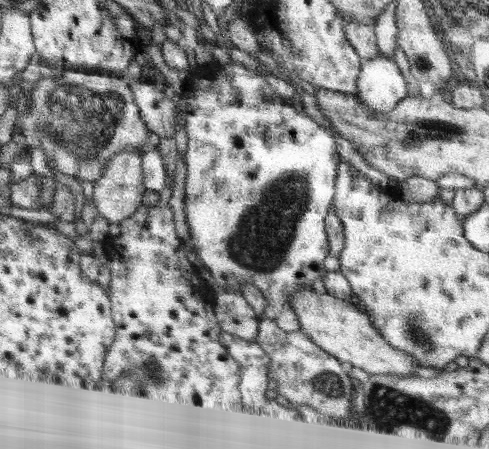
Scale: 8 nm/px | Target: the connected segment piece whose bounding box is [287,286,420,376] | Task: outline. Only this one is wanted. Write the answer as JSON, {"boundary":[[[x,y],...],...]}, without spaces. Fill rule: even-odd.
{"boundary":[[[309,286],[296,289],[287,305],[298,316],[303,334],[312,339],[316,346],[331,354],[340,362],[349,363],[351,367],[362,368],[369,374],[414,375],[420,362],[402,350],[396,350],[371,322],[355,300],[343,300],[331,294],[318,294]]]}

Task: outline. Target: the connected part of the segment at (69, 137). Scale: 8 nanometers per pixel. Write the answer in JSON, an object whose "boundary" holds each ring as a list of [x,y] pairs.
{"boundary":[[[68,71],[65,72],[65,76],[61,76],[60,79],[45,79],[42,80],[40,86],[34,94],[34,102],[30,104],[30,112],[28,115],[23,115],[18,118],[16,124],[15,133],[13,134],[13,140],[15,142],[24,142],[25,146],[30,150],[33,147],[41,147],[46,150],[45,154],[48,158],[48,164],[52,168],[72,176],[79,176],[82,180],[97,182],[100,178],[105,175],[108,163],[114,158],[114,156],[122,152],[134,152],[134,150],[140,150],[148,140],[150,140],[150,128],[146,126],[146,122],[143,120],[143,111],[140,106],[136,104],[136,98],[134,98],[134,90],[131,88],[131,84],[126,80],[124,75],[120,74],[98,74],[96,72],[88,71]]]}

